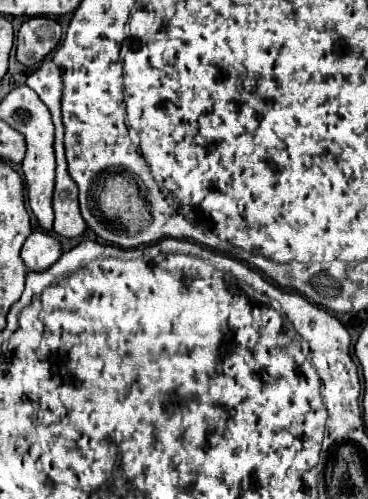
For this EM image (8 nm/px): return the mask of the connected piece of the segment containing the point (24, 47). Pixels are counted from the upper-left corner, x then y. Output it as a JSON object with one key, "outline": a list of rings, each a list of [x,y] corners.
{"outline":[[[34,16],[28,18],[16,38],[16,56],[24,66],[36,66],[62,39],[62,27],[56,20]]]}

